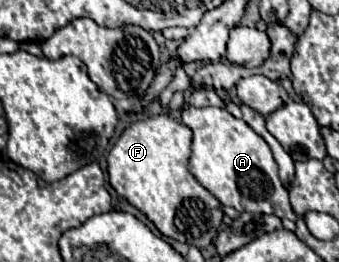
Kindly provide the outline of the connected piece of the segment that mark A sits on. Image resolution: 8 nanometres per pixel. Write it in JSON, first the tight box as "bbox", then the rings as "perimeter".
{"bbox":[181,105,295,221],"perimeter":[[[183,105],[181,123],[193,131],[189,171],[211,195],[221,201],[221,205],[235,207],[237,211],[275,213],[281,219],[287,217],[295,221],[287,189],[279,181],[277,163],[269,145],[243,119],[233,117],[223,107]]]}

